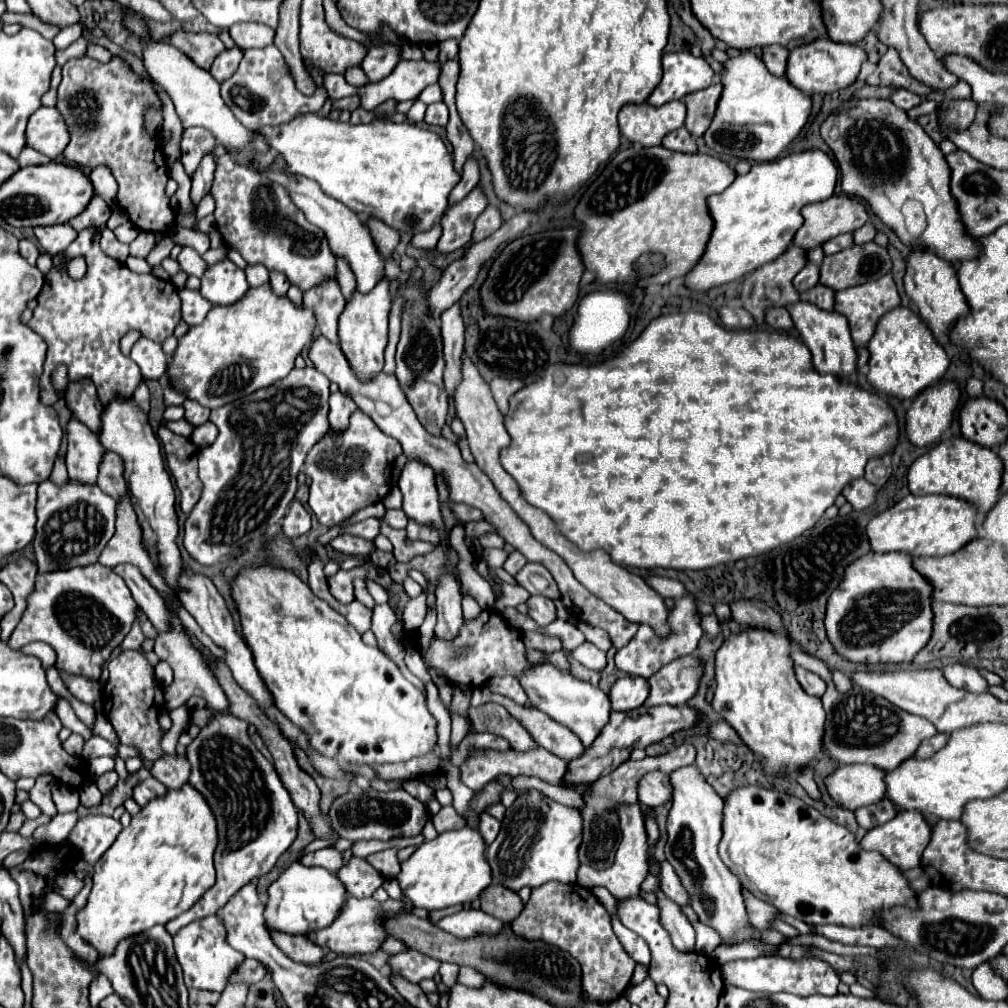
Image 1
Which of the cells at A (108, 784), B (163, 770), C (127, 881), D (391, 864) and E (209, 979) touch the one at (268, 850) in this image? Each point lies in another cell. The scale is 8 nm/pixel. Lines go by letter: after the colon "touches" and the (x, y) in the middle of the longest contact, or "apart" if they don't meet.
A: apart
B: touches (190, 769)
C: touches (213, 851)
D: apart
E: touches (194, 921)

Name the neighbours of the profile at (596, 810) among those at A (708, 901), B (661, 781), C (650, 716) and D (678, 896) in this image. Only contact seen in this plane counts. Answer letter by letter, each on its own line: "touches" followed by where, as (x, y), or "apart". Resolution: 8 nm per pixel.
A: touches (681, 766)
B: touches (643, 775)
C: touches (610, 771)
D: apart

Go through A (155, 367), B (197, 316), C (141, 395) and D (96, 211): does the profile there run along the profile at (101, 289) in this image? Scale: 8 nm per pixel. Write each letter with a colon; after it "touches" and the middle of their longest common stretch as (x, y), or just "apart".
A: touches (138, 366)
B: touches (180, 303)
C: touches (137, 387)
D: touches (88, 229)

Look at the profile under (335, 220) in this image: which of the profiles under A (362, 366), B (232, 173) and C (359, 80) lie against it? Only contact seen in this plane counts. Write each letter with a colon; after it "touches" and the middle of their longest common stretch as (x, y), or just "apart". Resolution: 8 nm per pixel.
A: touches (372, 289)
B: touches (303, 213)
C: apart

